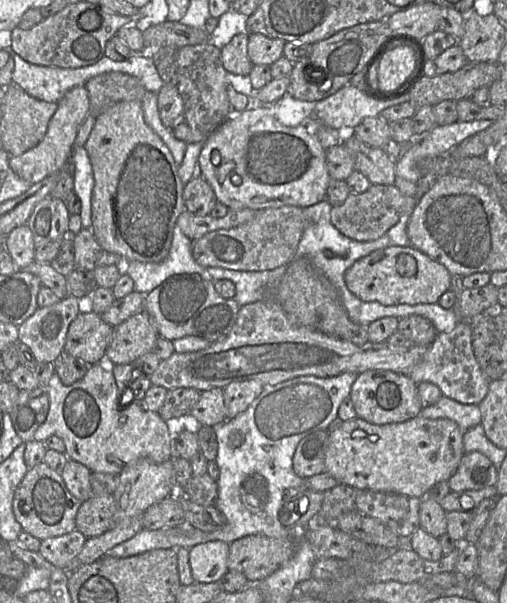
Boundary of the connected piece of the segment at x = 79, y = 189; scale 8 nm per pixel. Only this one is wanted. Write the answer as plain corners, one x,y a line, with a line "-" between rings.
84,146
72,152
74,193
81,201
80,217
83,228
91,228
91,199
94,187
92,166

